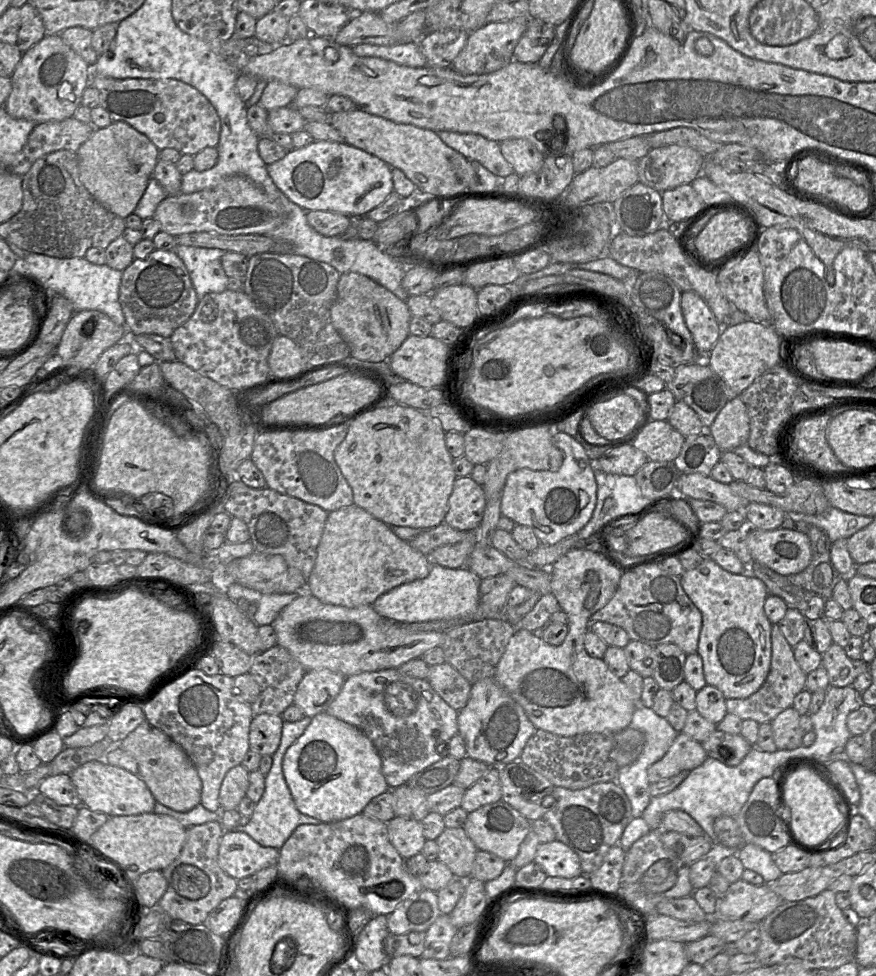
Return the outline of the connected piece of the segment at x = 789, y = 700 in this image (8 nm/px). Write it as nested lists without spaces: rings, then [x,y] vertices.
[[[773,624],[771,631],[771,662],[769,673],[762,686],[745,699],[726,699],[726,711],[741,720],[751,719],[757,723],[770,723],[778,714],[792,707],[796,695],[805,689],[807,674],[794,658],[793,647],[785,639],[779,625]]]

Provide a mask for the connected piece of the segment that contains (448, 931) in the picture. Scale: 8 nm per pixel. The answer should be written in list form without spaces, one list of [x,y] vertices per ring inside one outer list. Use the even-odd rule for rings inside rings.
[[[440,915],[426,930],[421,958],[444,960],[450,957],[450,944],[457,932],[448,915]]]

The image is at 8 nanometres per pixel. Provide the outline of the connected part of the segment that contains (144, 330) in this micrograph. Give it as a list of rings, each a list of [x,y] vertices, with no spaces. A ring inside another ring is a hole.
[[[154,249],[144,259],[134,258],[123,271],[119,301],[130,334],[170,337],[192,316],[198,297],[187,269],[175,251]]]

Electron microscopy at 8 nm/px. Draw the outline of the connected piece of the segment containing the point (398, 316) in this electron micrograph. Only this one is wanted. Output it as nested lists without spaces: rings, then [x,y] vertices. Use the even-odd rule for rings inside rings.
[[[356,272],[340,275],[336,299],[330,309],[330,319],[350,349],[350,356],[369,362],[387,361],[410,335],[412,315],[405,300],[371,278]]]

